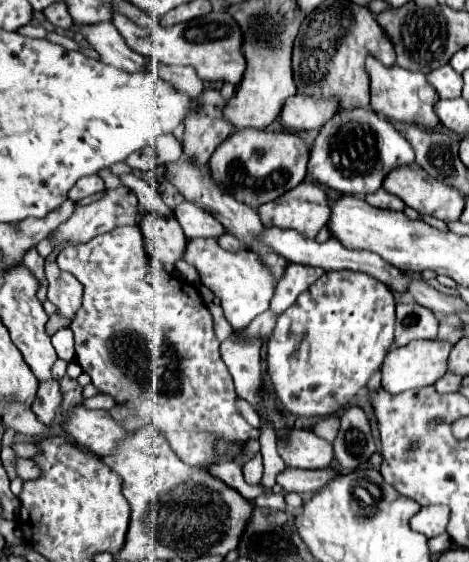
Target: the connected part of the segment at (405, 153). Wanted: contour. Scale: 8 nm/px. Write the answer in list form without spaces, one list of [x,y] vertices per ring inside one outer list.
[[[340,109],[314,139],[308,173],[312,173],[318,183],[340,193],[368,195],[382,187],[382,181],[392,167],[412,161],[414,151],[410,143],[388,119],[372,109]]]

